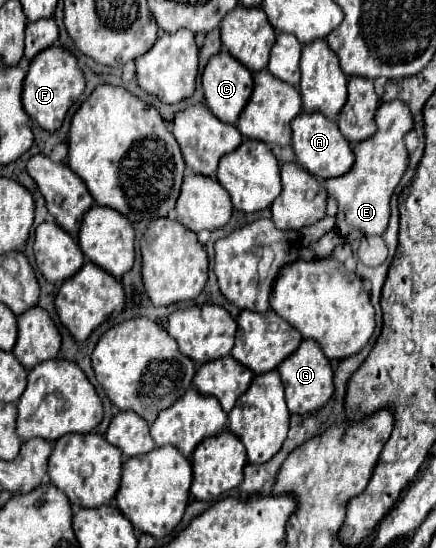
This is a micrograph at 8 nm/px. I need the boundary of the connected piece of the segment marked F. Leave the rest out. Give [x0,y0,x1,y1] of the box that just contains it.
[21,45,85,131]

